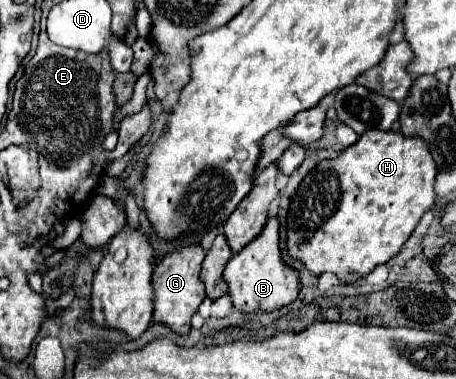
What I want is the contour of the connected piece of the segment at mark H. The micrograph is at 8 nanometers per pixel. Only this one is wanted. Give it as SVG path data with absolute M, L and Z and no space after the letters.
M369 129L365 135L361 135L361 137L357 139L357 143L353 143L353 145L347 147L347 149L343 149L337 159L321 161L321 163L303 179L303 183L299 185L297 195L293 197L291 207L289 207L289 215L287 215L287 249L289 249L289 253L291 253L293 257L301 259L301 261L305 263L305 267L307 267L313 275L321 275L321 273L331 271L331 273L335 273L343 283L353 281L353 279L357 279L357 277L363 277L363 275L371 273L375 265L387 263L389 259L393 259L393 257L401 251L403 243L411 237L411 233L413 233L415 227L419 225L423 213L433 207L435 197L437 197L437 195L435 195L435 189L433 189L433 185L435 185L435 175L437 175L437 163L433 161L431 151L427 149L427 143L425 143L421 137L403 137L403 135L397 133L397 131Z

